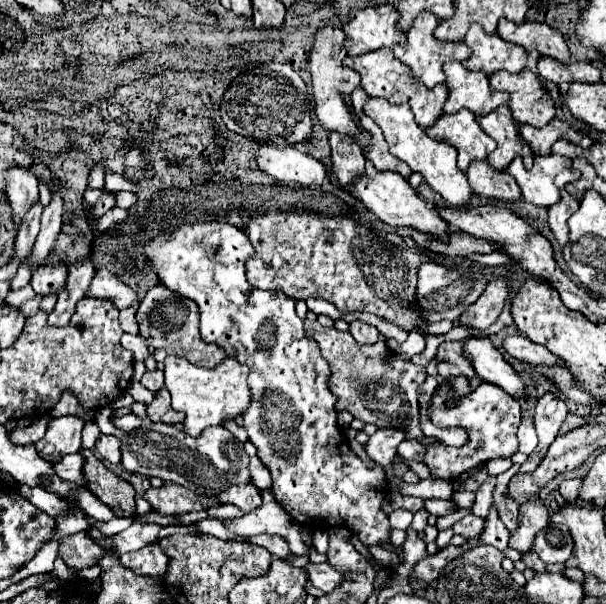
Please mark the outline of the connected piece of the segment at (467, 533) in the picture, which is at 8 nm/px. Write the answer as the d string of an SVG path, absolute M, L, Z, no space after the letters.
M473 513L467 515L467 517L463 517L459 523L453 525L453 531L455 531L457 535L461 535L461 537L467 537L467 539L481 535L483 529L485 529L485 521L483 521L481 517L473 515Z

